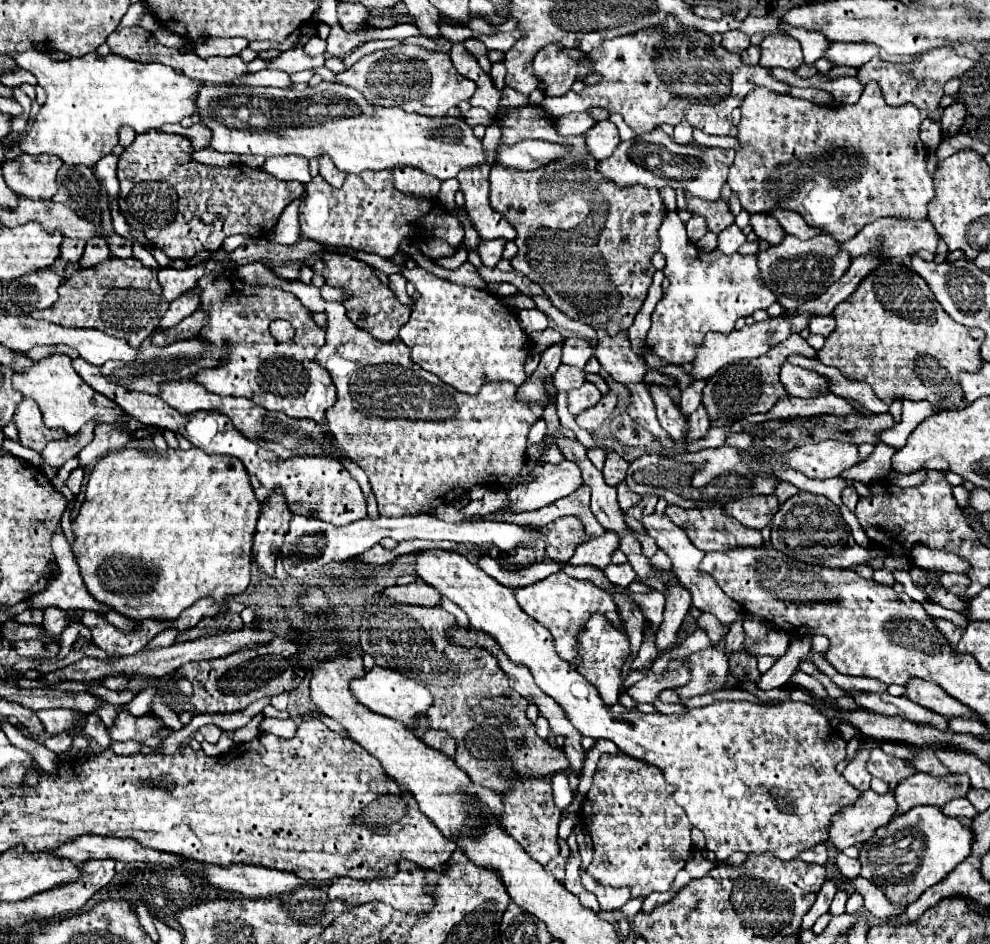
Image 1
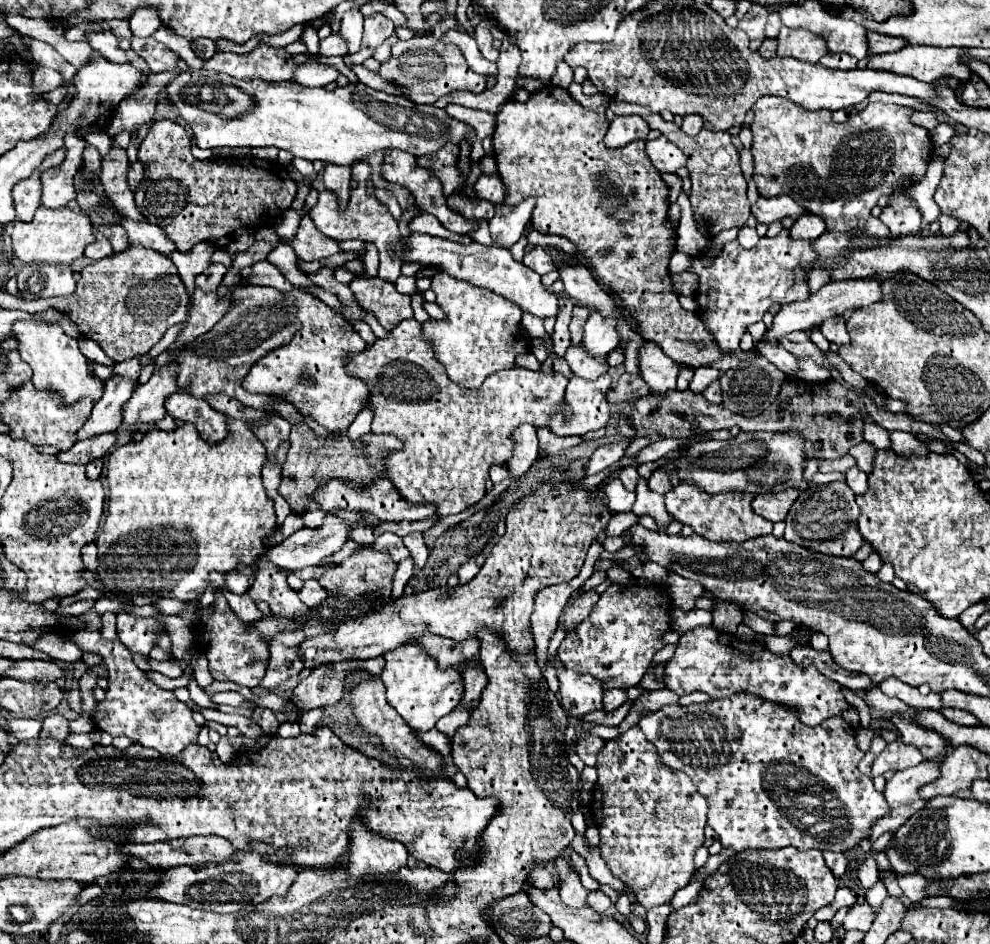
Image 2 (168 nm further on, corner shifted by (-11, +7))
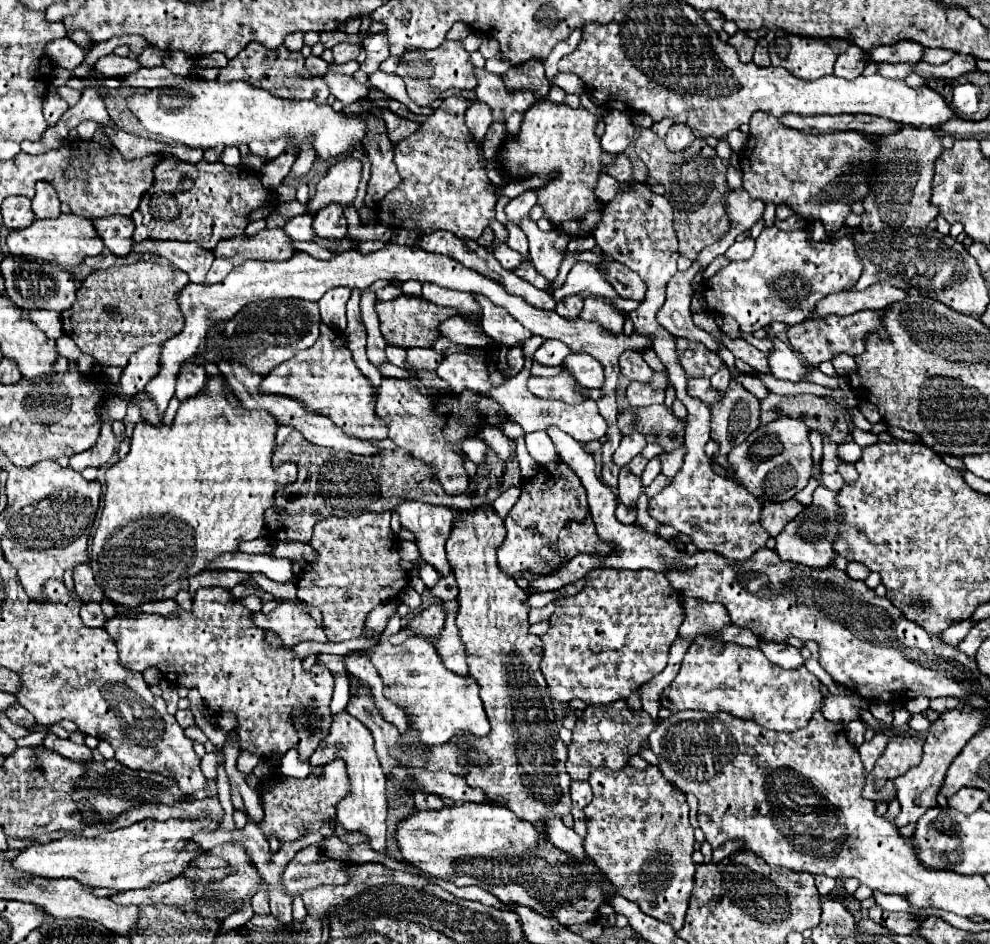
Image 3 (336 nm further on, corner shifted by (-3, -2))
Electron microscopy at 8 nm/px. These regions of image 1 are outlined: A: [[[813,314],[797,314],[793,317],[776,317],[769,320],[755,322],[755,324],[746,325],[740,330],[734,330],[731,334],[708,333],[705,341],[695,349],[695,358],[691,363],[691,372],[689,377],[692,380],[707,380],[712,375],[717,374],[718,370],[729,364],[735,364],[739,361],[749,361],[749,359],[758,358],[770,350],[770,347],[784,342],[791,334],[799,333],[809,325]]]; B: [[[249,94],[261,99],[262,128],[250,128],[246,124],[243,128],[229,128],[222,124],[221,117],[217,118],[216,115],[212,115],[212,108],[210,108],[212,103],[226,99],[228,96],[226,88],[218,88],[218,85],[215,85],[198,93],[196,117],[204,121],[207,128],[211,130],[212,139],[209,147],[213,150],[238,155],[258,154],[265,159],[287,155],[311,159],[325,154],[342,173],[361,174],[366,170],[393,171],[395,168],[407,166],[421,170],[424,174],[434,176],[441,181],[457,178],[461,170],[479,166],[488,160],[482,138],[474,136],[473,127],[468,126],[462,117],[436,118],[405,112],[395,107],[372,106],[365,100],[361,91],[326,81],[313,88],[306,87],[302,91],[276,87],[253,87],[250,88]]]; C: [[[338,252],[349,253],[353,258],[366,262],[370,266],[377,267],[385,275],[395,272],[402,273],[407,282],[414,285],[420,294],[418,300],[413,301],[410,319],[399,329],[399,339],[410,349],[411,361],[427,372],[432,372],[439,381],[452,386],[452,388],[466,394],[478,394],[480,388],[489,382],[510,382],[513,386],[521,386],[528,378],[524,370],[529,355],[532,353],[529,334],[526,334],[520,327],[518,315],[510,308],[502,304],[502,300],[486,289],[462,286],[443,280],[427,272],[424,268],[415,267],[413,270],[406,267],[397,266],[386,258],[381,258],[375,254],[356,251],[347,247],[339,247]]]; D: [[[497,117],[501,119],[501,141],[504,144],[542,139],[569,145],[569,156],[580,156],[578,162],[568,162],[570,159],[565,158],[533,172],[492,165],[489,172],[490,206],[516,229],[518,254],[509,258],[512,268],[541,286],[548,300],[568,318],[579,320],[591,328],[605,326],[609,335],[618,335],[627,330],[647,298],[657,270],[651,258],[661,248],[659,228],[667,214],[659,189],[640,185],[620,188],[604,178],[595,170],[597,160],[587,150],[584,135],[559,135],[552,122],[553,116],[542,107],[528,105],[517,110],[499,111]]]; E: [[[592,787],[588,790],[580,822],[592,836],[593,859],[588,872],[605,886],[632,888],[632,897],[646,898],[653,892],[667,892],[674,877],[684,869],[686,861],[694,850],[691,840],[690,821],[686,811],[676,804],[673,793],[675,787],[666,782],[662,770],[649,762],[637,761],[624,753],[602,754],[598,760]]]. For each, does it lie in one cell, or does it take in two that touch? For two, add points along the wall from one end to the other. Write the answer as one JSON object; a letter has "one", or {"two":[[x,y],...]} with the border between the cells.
{"A":"one","B":"one","C":"one","D":"one","E":"one"}

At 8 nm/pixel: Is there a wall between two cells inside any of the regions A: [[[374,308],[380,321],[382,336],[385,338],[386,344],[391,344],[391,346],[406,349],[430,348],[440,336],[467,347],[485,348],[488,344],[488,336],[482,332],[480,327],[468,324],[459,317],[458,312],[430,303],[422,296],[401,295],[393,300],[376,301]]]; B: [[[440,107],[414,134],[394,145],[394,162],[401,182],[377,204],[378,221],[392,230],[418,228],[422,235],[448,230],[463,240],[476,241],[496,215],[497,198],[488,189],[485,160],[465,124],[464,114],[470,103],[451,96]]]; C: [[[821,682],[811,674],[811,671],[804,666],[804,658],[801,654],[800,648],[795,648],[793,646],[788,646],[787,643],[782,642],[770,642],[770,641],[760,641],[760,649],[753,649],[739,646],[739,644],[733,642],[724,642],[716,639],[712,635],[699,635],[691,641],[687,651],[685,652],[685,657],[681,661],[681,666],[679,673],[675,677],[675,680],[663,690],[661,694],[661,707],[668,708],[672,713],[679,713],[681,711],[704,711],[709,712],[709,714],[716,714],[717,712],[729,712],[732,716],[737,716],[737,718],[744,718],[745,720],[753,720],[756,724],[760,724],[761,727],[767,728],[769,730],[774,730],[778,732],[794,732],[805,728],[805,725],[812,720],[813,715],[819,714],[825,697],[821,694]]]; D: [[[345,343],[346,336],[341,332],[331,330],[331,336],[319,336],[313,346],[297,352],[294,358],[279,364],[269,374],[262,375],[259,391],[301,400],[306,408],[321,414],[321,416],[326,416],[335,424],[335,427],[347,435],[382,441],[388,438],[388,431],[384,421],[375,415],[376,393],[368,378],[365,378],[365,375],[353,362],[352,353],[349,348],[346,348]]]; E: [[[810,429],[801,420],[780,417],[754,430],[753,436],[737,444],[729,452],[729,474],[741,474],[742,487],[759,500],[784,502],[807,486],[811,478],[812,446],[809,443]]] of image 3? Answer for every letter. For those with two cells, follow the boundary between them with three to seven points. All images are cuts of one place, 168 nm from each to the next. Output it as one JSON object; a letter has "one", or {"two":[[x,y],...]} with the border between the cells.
{"A":{"two":[[457,315],[450,315],[437,327],[440,335]]},"B":"one","C":{"two":[[761,649],[768,659],[787,669],[795,669],[803,665]]},"D":"one","E":"one"}

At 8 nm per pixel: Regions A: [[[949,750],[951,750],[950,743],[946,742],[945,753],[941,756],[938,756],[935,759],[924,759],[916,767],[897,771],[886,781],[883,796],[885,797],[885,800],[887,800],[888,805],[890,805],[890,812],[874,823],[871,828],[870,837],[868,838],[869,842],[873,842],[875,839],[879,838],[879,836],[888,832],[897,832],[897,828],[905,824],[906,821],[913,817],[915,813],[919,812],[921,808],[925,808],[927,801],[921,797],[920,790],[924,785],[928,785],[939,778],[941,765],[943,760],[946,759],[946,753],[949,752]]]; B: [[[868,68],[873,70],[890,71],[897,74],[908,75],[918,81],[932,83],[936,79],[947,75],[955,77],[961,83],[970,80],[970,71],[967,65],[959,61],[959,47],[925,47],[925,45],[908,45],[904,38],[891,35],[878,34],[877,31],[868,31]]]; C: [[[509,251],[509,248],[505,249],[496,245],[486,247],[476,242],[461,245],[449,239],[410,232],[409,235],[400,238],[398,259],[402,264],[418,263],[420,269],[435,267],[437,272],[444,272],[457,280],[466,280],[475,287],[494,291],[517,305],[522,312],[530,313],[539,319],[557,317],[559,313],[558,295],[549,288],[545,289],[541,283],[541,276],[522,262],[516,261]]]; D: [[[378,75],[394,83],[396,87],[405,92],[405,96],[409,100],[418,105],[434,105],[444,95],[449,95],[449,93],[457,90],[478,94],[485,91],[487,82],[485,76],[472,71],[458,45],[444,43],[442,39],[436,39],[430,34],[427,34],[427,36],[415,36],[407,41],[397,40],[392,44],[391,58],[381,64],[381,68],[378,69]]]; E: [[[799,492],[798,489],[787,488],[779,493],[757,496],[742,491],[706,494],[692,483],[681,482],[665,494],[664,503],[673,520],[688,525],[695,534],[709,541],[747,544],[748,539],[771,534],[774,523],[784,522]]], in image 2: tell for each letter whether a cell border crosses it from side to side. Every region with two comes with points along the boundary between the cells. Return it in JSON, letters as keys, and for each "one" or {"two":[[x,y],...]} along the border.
{"A":"one","B":{"two":[[908,45],[893,52],[884,52],[868,57]]},"C":"one","D":"one","E":{"two":[[756,496],[751,502],[752,508],[760,516],[768,518],[773,523]]}}

